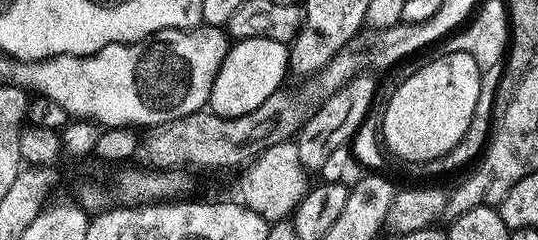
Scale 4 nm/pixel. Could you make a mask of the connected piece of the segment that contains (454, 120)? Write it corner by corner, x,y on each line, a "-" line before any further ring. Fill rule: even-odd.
448,50
447,55
439,55
419,67
395,92
381,114
381,139
399,159
407,163
431,163
434,159
450,156
452,149
465,137
477,109
477,97
483,92
484,72
479,70
477,61
464,51

